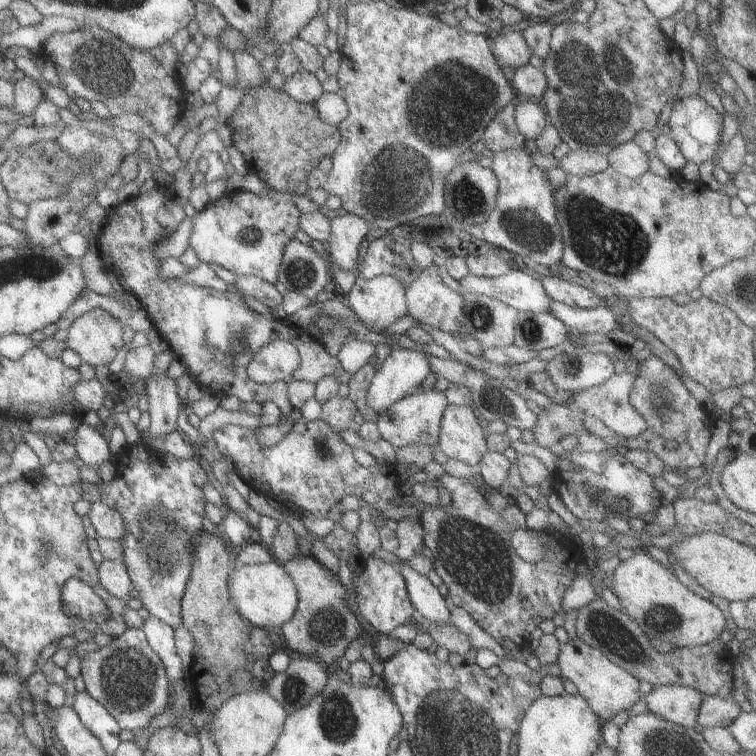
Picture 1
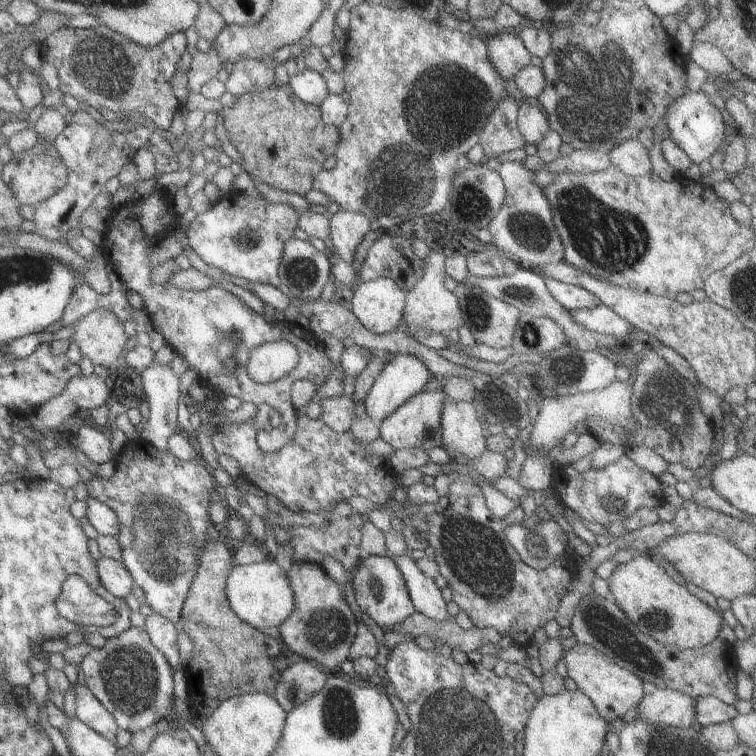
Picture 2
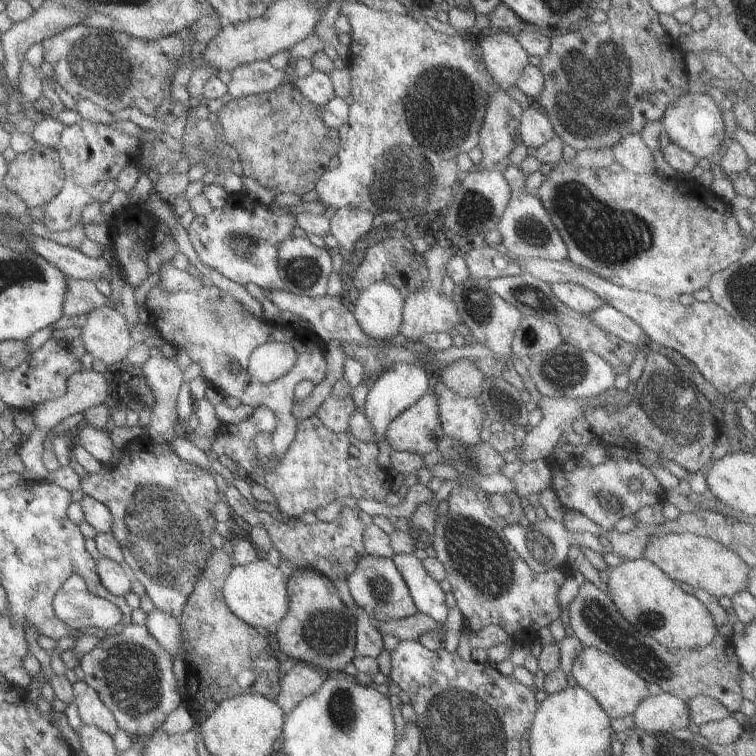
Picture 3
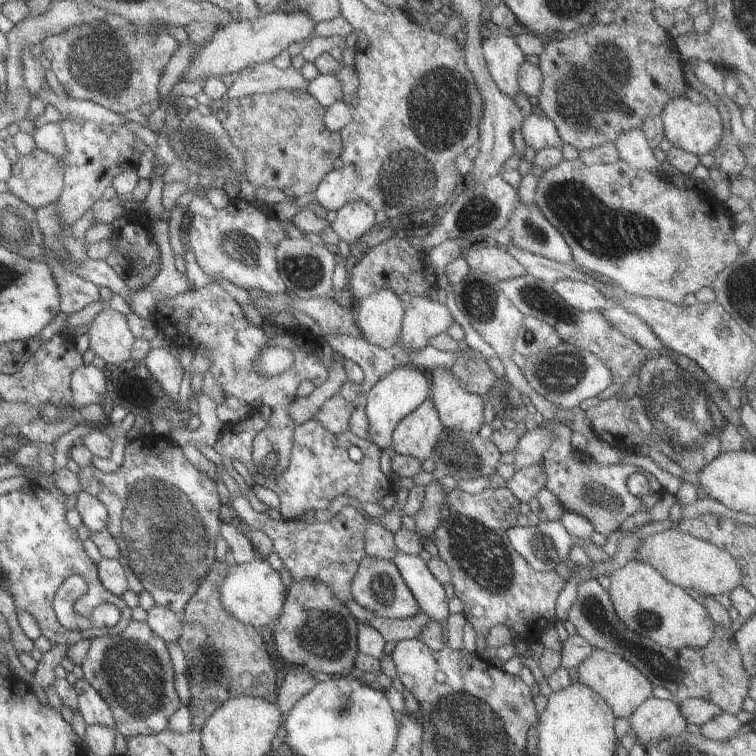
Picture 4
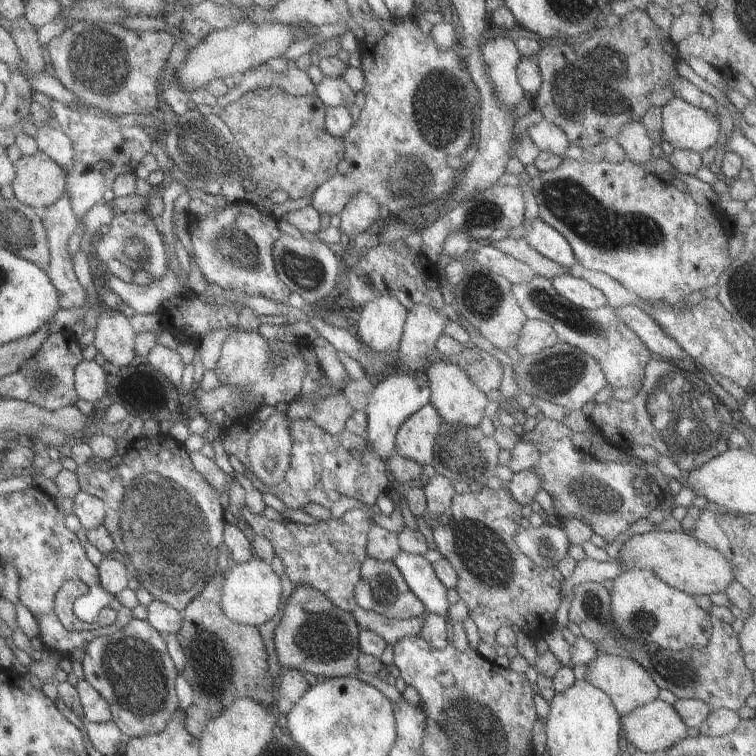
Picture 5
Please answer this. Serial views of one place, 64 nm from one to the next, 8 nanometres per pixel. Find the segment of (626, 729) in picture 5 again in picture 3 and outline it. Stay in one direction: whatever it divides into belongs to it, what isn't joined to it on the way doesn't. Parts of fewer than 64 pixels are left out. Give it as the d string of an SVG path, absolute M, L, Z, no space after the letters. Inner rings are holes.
M669 693L647 695L631 713L633 726L645 734L659 734L686 728L686 701Z

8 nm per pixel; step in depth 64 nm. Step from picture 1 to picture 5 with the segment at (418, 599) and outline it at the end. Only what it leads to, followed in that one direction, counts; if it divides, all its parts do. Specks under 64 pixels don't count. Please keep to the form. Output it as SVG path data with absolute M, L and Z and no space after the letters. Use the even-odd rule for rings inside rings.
M399 551L393 558L393 564L401 573L411 594L423 603L426 614L447 615L447 589L437 580L432 564L422 555Z

